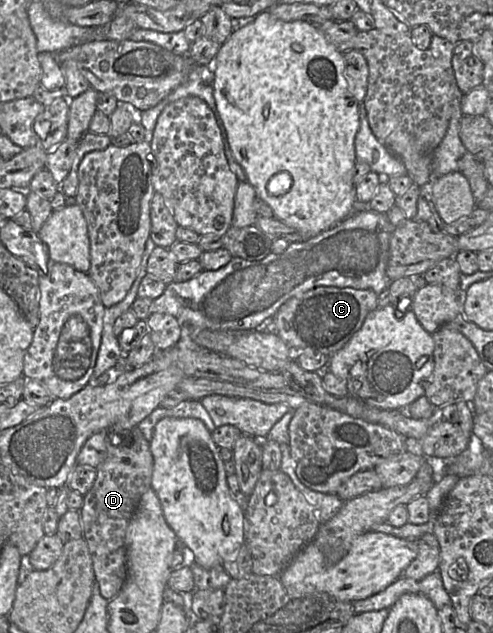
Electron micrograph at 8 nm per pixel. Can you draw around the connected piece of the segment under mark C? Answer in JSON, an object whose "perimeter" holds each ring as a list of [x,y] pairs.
{"perimeter":[[[321,286],[287,300],[269,324],[293,352],[308,348],[331,356],[351,339],[367,315],[377,308],[378,295],[373,290]]]}

